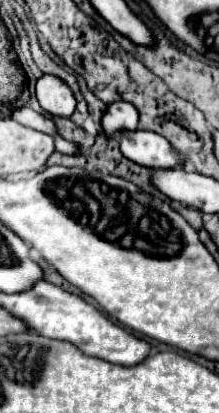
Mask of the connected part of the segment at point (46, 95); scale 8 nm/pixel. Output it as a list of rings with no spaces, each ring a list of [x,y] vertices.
[[[43,75],[37,81],[37,99],[43,111],[55,117],[71,117],[77,105],[71,87],[55,75]]]

